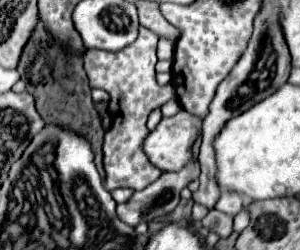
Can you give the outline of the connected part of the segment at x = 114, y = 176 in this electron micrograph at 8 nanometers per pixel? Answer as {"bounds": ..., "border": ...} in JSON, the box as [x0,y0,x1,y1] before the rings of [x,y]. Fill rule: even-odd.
{"bounds":[84,26,174,192],"border":[[[140,26],[136,42],[130,46],[118,50],[118,52],[106,52],[106,50],[86,50],[84,52],[84,70],[88,74],[92,88],[102,88],[110,94],[112,106],[108,108],[112,114],[112,126],[104,134],[104,186],[108,192],[116,188],[132,188],[142,190],[150,186],[150,182],[158,180],[162,174],[158,168],[154,168],[146,154],[142,152],[142,142],[148,134],[146,120],[152,110],[160,108],[164,102],[174,98],[172,86],[160,86],[154,76],[154,64],[156,64],[156,44],[158,36]]]}

